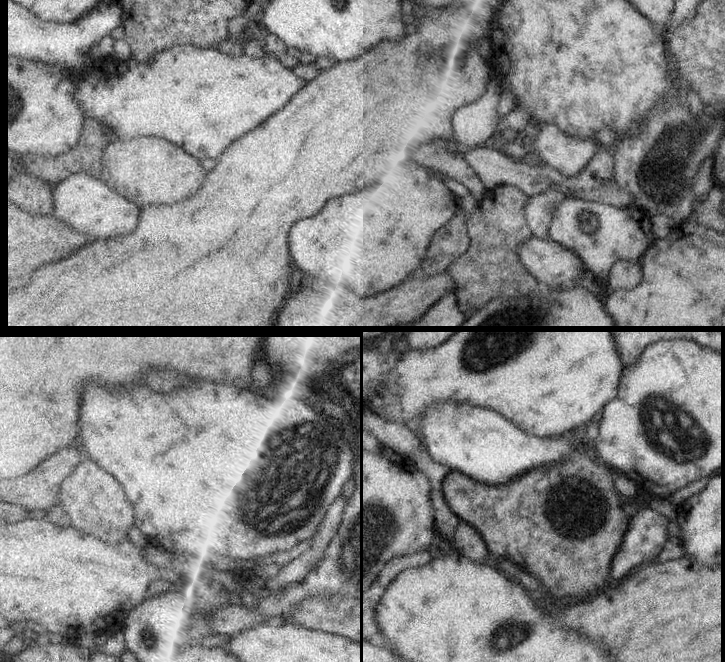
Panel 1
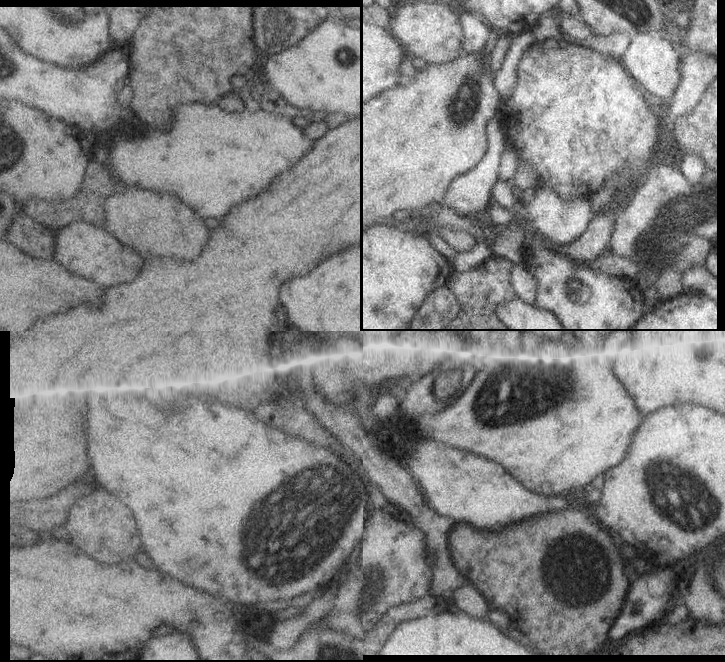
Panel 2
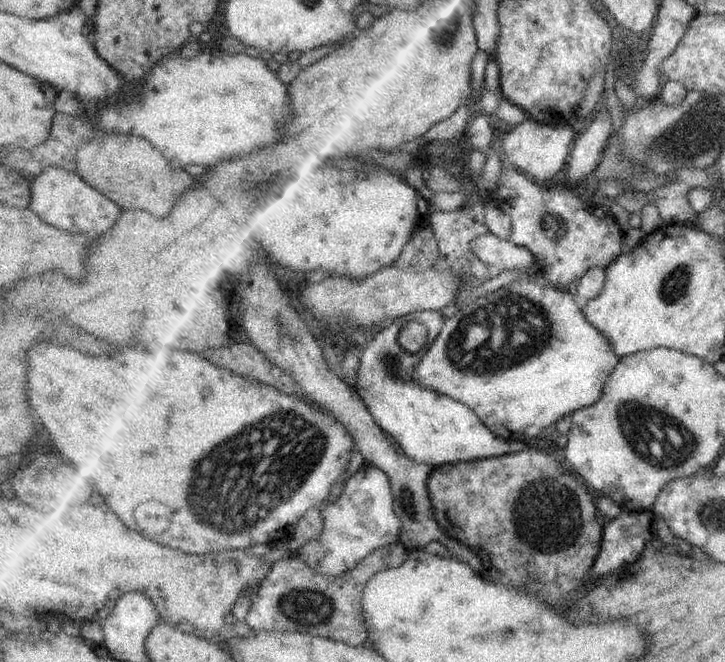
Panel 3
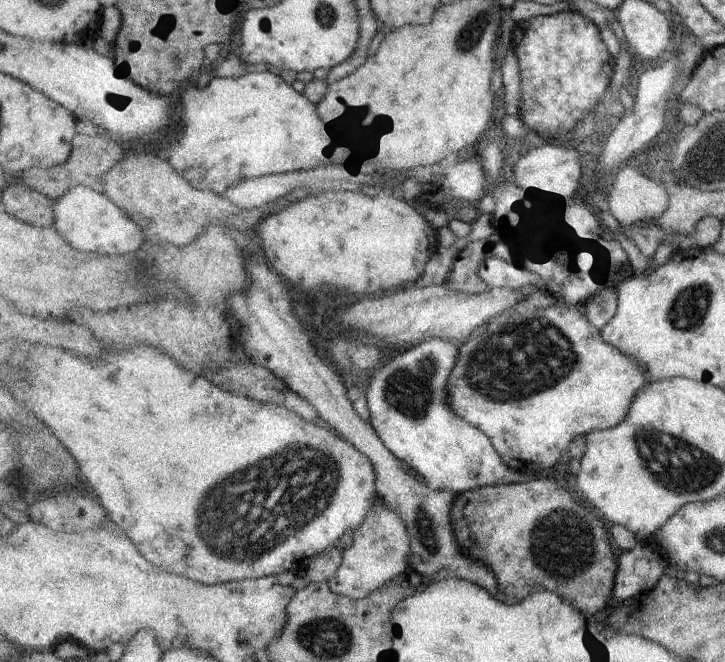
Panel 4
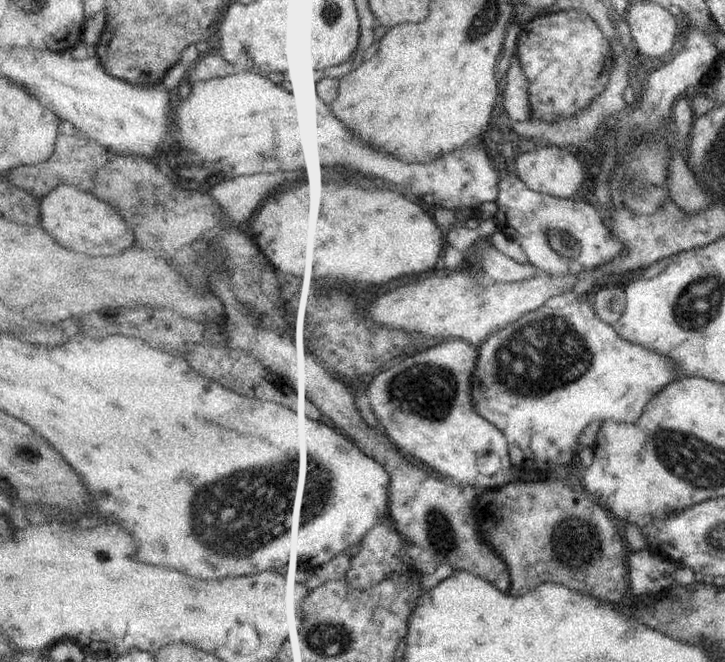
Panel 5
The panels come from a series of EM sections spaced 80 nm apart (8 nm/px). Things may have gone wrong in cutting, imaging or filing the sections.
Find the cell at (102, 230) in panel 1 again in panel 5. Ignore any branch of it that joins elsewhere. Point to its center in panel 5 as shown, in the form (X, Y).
(77, 220)

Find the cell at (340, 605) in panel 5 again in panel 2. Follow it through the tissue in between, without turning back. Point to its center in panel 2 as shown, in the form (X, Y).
(324, 655)

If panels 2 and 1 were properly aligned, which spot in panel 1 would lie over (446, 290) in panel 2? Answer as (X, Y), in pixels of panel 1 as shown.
(455, 224)

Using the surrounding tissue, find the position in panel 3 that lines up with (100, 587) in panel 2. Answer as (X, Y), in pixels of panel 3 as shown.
(60, 538)

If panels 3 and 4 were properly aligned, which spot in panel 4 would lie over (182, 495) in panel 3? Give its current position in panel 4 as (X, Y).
(197, 524)

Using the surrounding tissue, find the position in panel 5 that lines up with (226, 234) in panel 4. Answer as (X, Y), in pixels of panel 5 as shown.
(221, 234)

